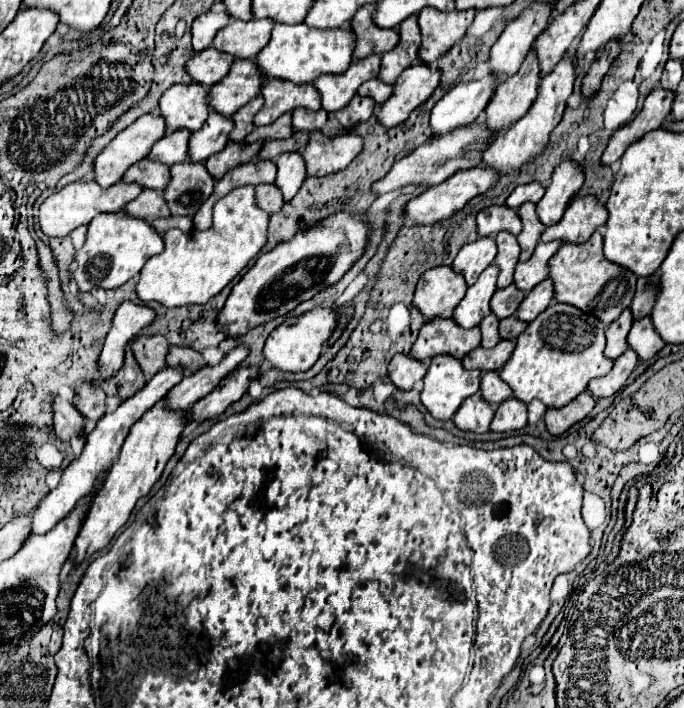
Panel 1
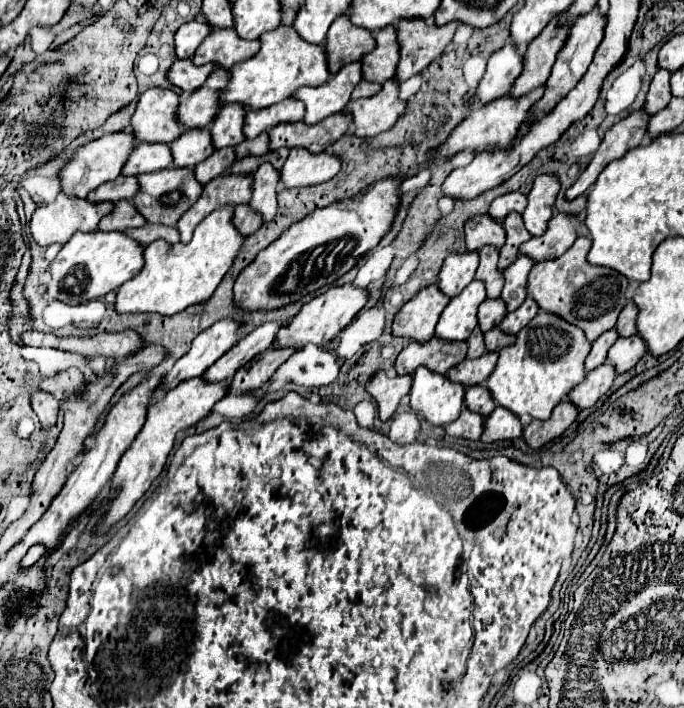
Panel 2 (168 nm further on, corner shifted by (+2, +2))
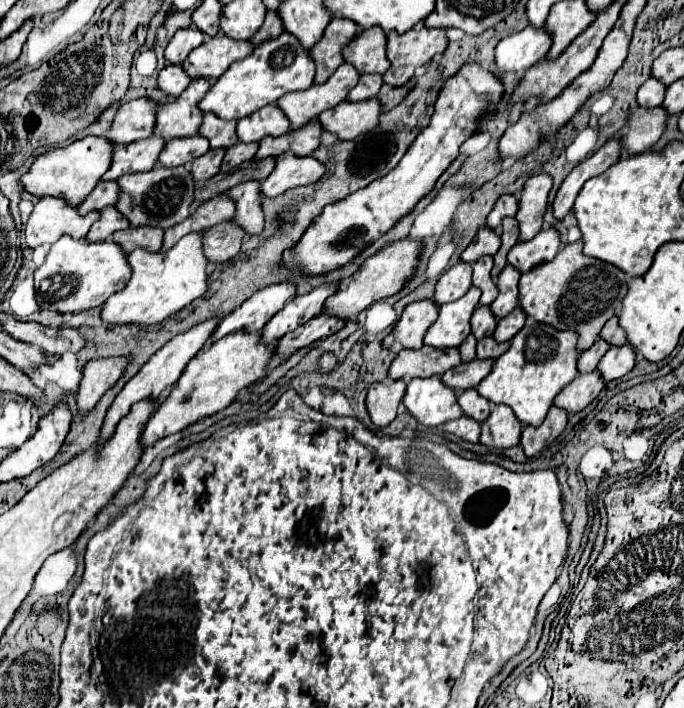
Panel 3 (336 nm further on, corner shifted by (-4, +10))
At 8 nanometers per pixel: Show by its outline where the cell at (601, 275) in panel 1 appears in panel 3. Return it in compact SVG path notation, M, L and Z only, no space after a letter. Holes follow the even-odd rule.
M582 241L568 243L552 261L524 273L520 277L520 307L540 323L578 331L578 349L588 349L598 339L604 323L620 311L620 301L628 289L628 275L610 263L586 257L582 247Z

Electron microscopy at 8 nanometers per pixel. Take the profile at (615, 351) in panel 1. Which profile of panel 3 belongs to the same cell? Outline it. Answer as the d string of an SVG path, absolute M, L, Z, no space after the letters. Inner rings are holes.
M598 339L590 349L586 349L586 351L578 357L578 371L580 371L580 373L596 371L598 363L600 363L600 359L602 359L602 355L606 353L608 347L610 347L610 345L604 345L604 341Z

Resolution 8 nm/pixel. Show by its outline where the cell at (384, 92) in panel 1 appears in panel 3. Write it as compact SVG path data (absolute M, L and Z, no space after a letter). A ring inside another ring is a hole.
M360 75L358 85L348 93L348 101L364 101L378 95L382 85L382 75Z

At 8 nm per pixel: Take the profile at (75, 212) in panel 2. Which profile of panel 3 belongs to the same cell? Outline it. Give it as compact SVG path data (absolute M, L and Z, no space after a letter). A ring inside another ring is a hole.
M42 197L24 227L26 243L38 247L44 243L54 243L62 235L72 235L74 239L86 237L92 223L100 217L100 211L80 215L78 207L60 201L60 197Z

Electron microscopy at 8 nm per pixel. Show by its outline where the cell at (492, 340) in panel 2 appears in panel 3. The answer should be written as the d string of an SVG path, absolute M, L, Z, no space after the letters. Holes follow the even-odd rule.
M484 337L478 341L478 359L498 359L504 351L508 351L510 343L498 343L494 337Z

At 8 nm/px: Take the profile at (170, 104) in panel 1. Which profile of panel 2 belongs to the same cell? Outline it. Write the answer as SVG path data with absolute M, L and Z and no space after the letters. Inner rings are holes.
M148 89L140 95L130 119L132 135L138 143L170 143L180 137L182 129L174 121L178 95L170 89Z

